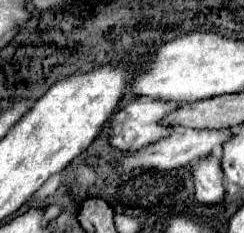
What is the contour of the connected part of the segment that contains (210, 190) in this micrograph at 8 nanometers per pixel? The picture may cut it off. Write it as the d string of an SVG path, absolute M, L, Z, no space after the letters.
M210 155L202 163L196 163L192 167L194 173L194 187L196 187L196 199L202 205L216 205L224 201L224 171L220 167L220 161Z

